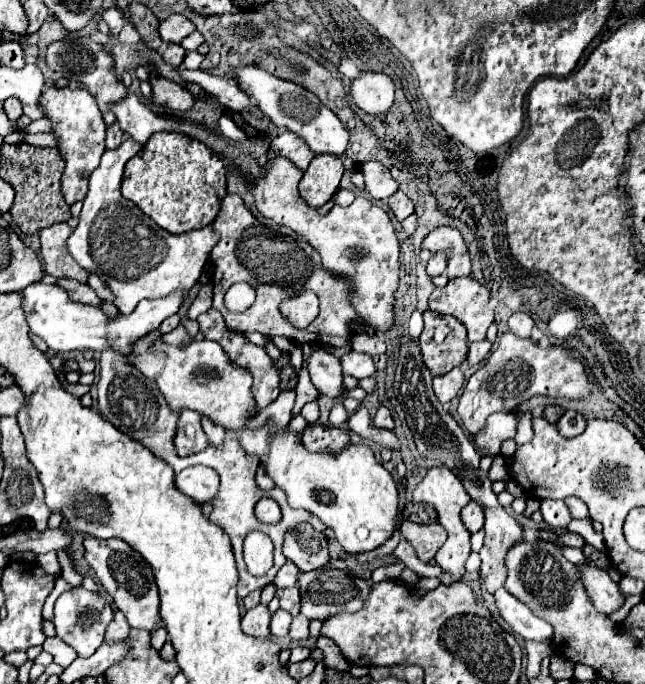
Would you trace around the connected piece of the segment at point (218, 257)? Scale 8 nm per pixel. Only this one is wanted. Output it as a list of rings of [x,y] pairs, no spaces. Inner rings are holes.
[[[225,196],[221,202],[221,210],[213,222],[213,230],[221,236],[221,242],[213,248],[211,260],[215,264],[215,274],[213,274],[213,308],[217,308],[223,318],[227,328],[239,330],[239,332],[259,332],[265,338],[273,336],[283,336],[301,344],[315,342],[315,344],[327,344],[327,346],[349,346],[351,342],[351,330],[349,324],[357,320],[357,314],[349,302],[349,290],[351,282],[339,276],[331,276],[321,268],[321,258],[319,252],[305,240],[293,240],[289,236],[273,232],[269,226],[261,224],[243,204],[241,196]],[[235,282],[249,282],[257,290],[257,300],[255,304],[243,312],[243,314],[231,314],[225,304],[223,296],[229,286]],[[299,290],[313,290],[319,298],[319,316],[313,320],[313,324],[305,330],[293,328],[279,312],[279,304],[285,300],[289,294],[297,294]]]

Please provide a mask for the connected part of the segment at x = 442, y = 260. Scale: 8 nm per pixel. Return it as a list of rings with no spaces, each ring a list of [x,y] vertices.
[[[439,252],[439,254],[433,254],[431,256],[431,260],[427,262],[427,268],[425,270],[427,270],[427,276],[429,278],[435,278],[435,276],[443,274],[445,268],[447,268],[447,258],[445,258],[443,252]]]

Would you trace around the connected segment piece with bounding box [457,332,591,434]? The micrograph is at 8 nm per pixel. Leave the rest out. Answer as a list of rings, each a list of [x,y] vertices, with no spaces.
[[[505,332],[499,338],[497,348],[491,352],[487,358],[485,366],[479,368],[467,382],[461,400],[459,400],[459,416],[463,420],[463,426],[471,432],[477,434],[487,416],[493,412],[509,412],[515,410],[523,400],[537,396],[537,394],[547,394],[553,398],[587,398],[591,394],[591,376],[583,362],[579,358],[573,358],[569,350],[561,346],[549,346],[549,348],[539,348],[531,340],[521,340],[513,332]]]

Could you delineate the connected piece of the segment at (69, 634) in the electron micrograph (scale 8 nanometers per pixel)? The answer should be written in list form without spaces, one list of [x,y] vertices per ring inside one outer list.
[[[73,588],[73,590],[65,592],[65,594],[61,594],[57,604],[55,604],[53,624],[55,624],[57,636],[65,644],[75,648],[81,658],[89,658],[103,644],[105,628],[107,628],[107,624],[111,620],[113,620],[113,610],[107,604],[107,600],[103,598],[103,594],[95,594],[95,592],[89,592],[85,588]]]

